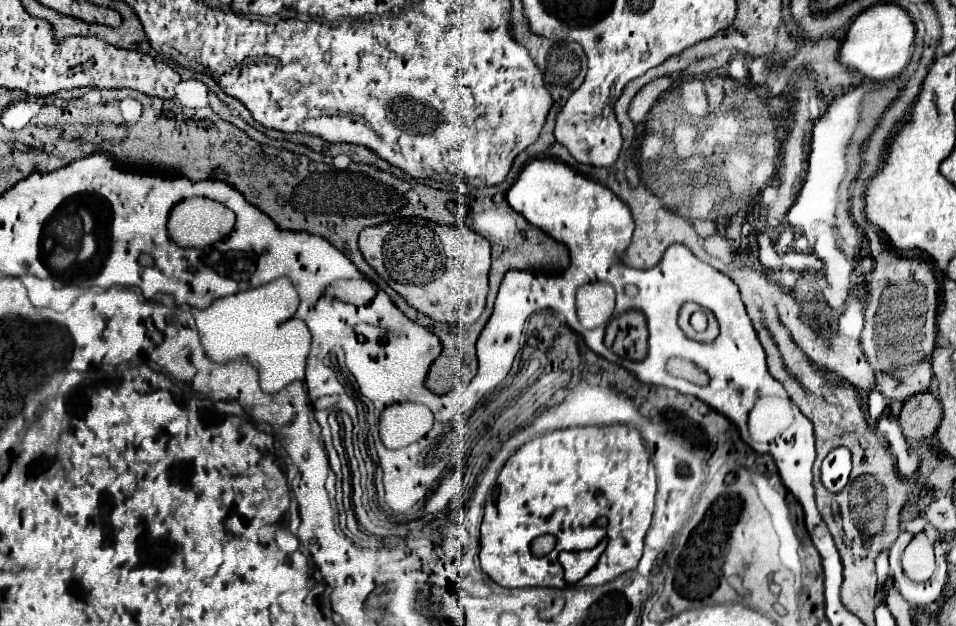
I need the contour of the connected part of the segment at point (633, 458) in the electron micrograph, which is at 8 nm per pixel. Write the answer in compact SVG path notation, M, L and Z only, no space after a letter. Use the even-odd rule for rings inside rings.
M617 422L615 426L585 426L585 428L567 428L567 430L557 430L557 432L549 432L549 434L543 434L527 444L523 444L503 466L503 470L499 472L497 476L497 494L491 496L487 500L487 506L485 506L485 516L483 516L483 524L481 524L481 568L485 570L485 574L491 576L491 580L495 580L499 586L505 586L505 588L527 588L527 586L543 586L543 588L565 588L567 582L563 578L563 572L561 572L561 566L557 564L557 552L561 550L589 550L593 548L603 536L609 536L609 544L603 552L603 556L597 560L595 568L579 580L579 586L599 586L599 584L605 584L609 580L615 580L617 576L621 576L623 572L629 572L633 568L637 568L639 560L641 560L641 554L643 554L643 538L649 530L649 524L651 524L651 514L653 514L653 498L655 498L655 468L653 468L653 462L651 462L651 454L647 450L647 444L645 440L641 438L641 434L635 430L635 426L631 424L625 424L625 422ZM543 534L553 534L557 544L555 548L543 556L543 558L537 558L531 554L531 542L537 538L537 536L543 536Z

